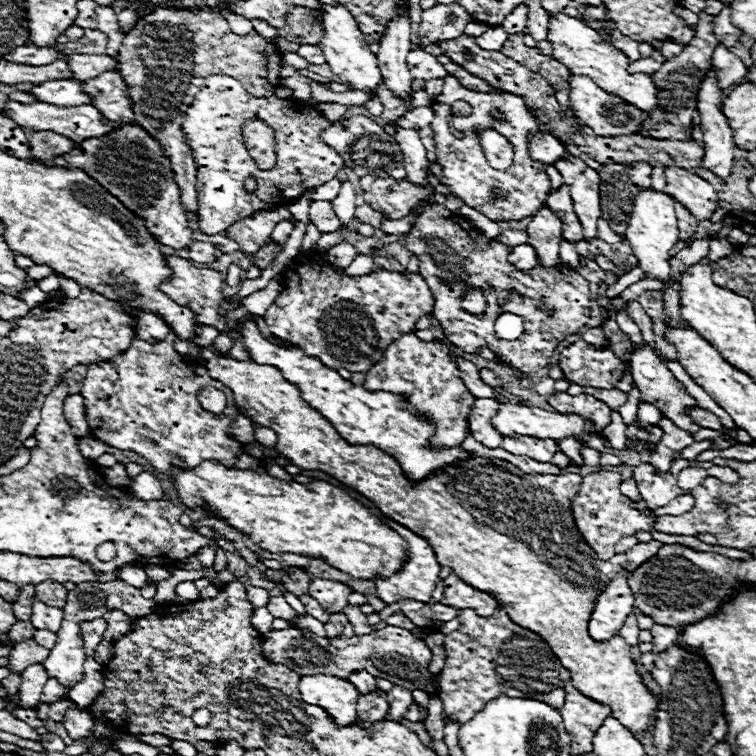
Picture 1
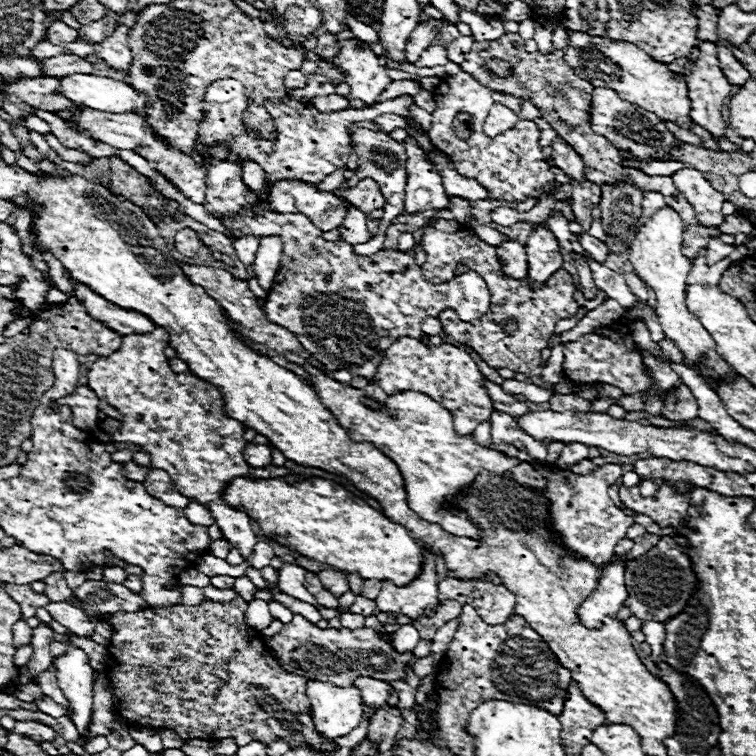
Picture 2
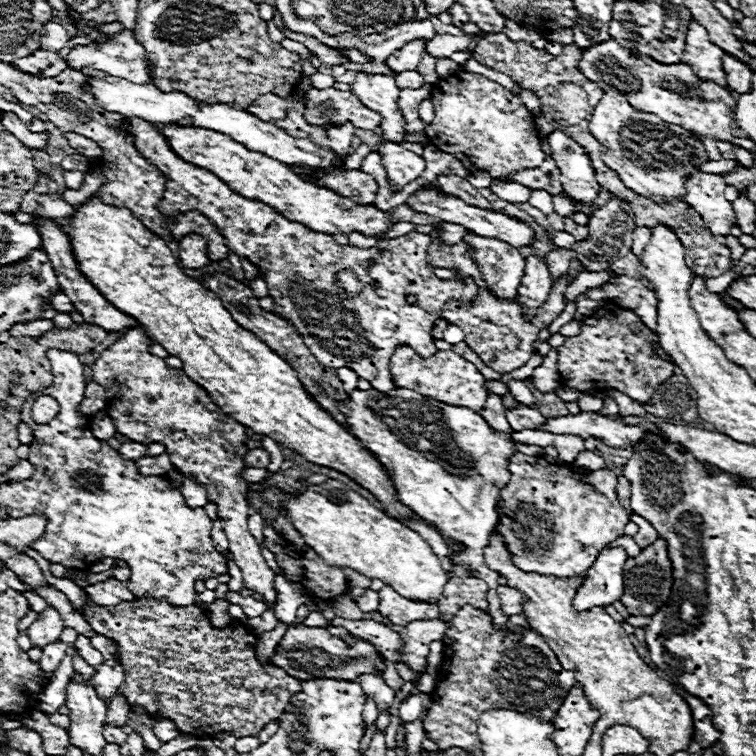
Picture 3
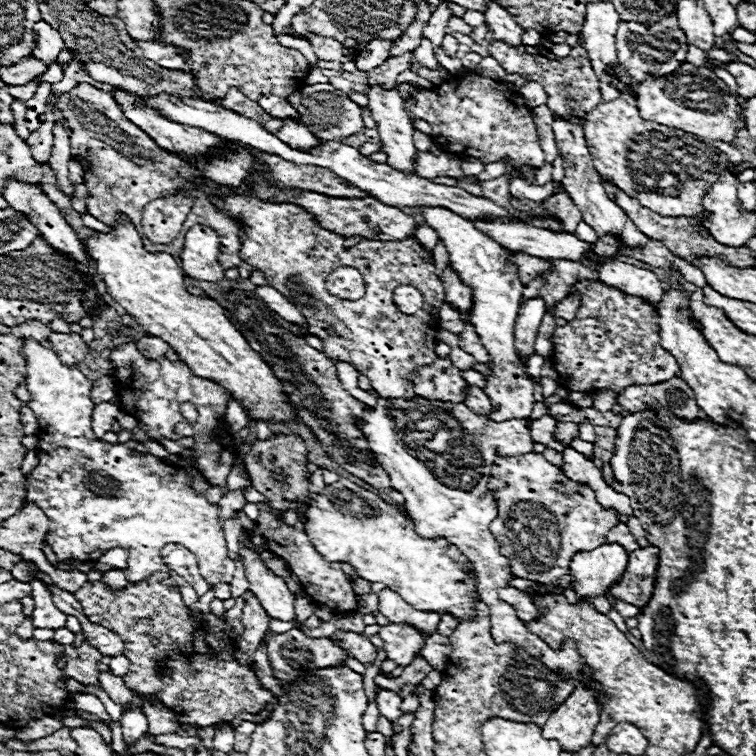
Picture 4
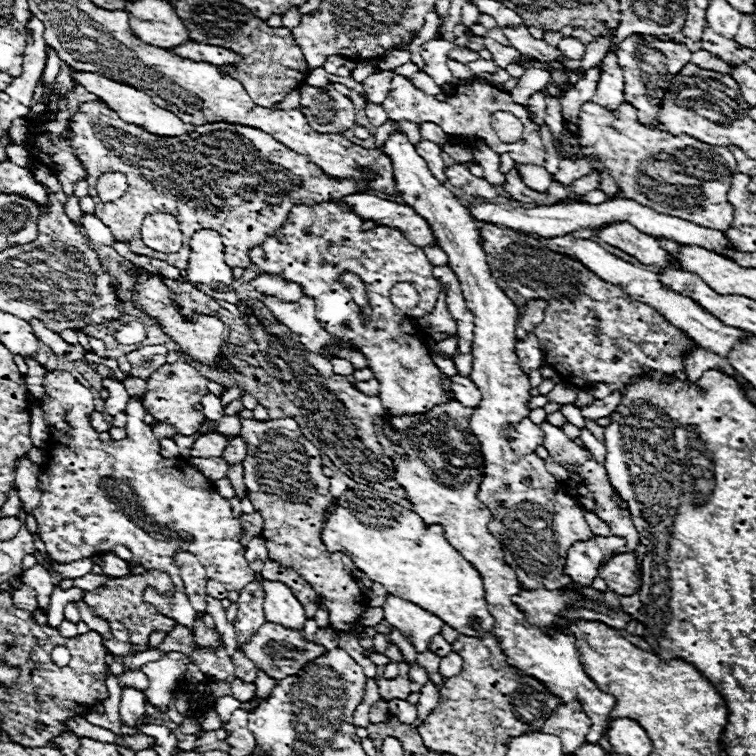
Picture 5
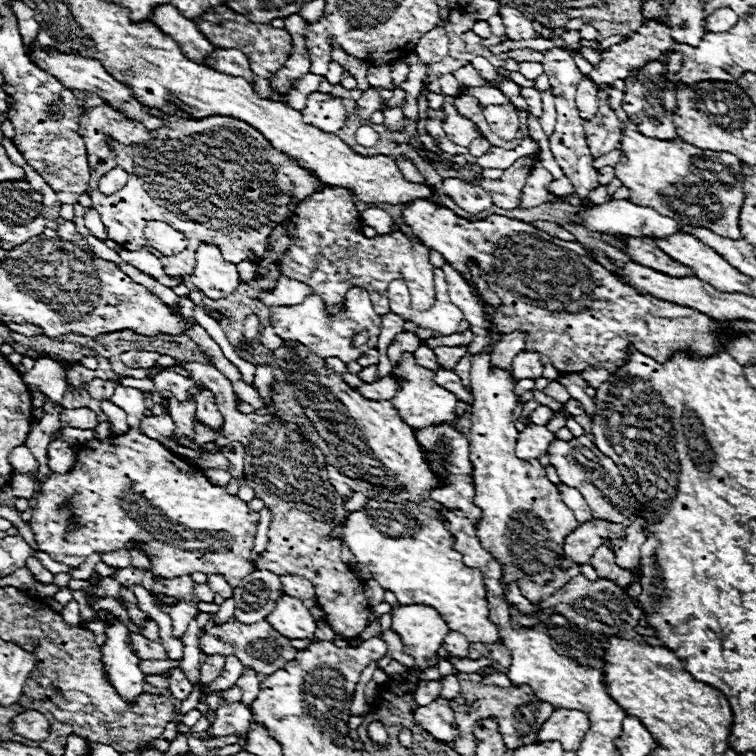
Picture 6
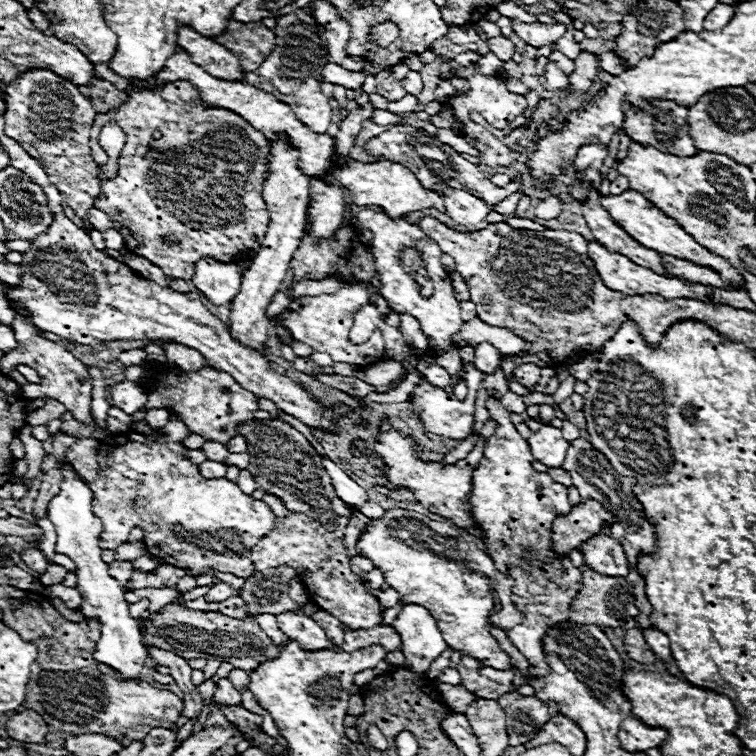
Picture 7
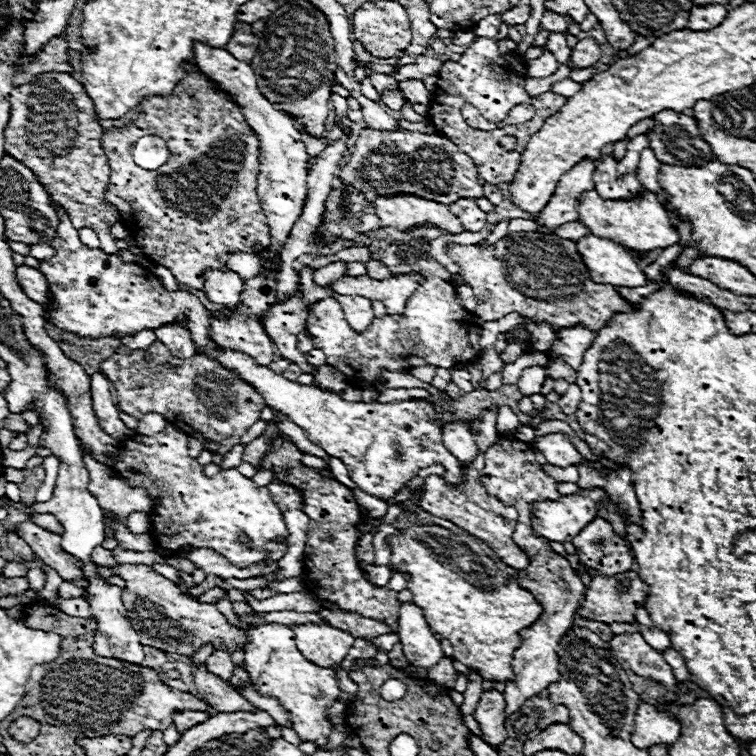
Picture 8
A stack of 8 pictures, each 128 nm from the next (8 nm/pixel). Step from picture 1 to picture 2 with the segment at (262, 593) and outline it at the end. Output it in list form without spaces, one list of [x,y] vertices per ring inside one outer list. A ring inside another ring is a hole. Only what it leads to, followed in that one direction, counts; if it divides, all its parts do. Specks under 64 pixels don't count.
[[[238,576],[238,578],[234,578],[234,590],[236,590],[238,594],[246,590],[248,596],[242,596],[246,602],[254,600],[254,588],[256,588],[256,586],[250,582],[250,578],[246,578],[246,576]]]

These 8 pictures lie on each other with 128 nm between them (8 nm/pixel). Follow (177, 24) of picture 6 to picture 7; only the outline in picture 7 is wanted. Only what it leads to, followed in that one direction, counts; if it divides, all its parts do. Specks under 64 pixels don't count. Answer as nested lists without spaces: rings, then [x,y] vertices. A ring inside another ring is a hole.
[[[182,26],[178,30],[178,44],[190,54],[194,64],[200,64],[212,76],[222,76],[222,80],[244,80],[244,70],[238,58],[214,40],[192,32],[192,28]]]

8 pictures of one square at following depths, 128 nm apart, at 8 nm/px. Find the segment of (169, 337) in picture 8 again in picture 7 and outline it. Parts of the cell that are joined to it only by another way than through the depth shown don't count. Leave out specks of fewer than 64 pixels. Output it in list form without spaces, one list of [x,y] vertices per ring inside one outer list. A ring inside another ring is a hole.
[[[164,342],[164,352],[170,364],[174,364],[176,368],[182,370],[200,370],[202,366],[206,366],[208,362],[202,360],[200,352],[194,352],[194,348],[186,348],[184,344],[176,344],[176,342]]]

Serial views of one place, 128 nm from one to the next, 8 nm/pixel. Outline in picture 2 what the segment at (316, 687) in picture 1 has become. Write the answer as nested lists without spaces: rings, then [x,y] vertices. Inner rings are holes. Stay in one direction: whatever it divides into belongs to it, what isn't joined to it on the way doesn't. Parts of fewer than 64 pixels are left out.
[[[308,680],[306,696],[310,698],[310,714],[316,732],[322,738],[342,738],[360,724],[364,704],[356,686],[340,688],[318,680]]]

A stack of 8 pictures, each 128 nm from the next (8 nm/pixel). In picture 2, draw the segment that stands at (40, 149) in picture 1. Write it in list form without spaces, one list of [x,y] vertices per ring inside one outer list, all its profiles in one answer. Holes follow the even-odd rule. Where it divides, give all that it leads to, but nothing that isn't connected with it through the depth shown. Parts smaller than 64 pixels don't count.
[[[30,114],[30,116],[26,118],[26,124],[28,124],[28,128],[30,128],[30,130],[40,132],[40,134],[48,134],[52,132],[48,123],[38,118],[38,116],[34,116],[34,114]]]

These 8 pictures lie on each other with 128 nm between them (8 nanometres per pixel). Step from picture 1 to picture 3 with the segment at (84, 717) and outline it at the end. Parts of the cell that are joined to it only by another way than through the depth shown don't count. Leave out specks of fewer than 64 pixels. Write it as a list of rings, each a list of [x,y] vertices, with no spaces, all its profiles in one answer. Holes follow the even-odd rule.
[[[58,638],[54,644],[46,644],[46,648],[42,650],[40,666],[42,666],[42,670],[48,674],[48,678],[52,678],[56,666],[58,666],[60,660],[66,656],[66,648],[68,648],[68,644]]]

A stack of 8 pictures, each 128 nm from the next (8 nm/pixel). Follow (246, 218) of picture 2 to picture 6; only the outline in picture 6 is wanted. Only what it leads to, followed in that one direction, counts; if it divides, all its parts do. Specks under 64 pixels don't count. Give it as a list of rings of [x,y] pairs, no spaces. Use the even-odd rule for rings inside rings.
[[[326,186],[322,188],[322,192],[316,192],[314,196],[302,200],[302,204],[296,208],[294,218],[294,244],[290,246],[288,256],[280,262],[282,274],[308,284],[314,294],[318,294],[326,302],[332,314],[342,310],[342,294],[346,294],[346,290],[352,286],[364,288],[370,294],[378,316],[388,314],[390,306],[386,286],[396,278],[406,280],[414,309],[430,309],[436,302],[432,280],[434,266],[428,260],[430,250],[408,240],[402,232],[396,232],[392,236],[378,234],[374,238],[366,238],[362,234],[360,212],[356,210],[352,198],[352,192],[348,192],[346,188]],[[152,220],[144,228],[144,236],[148,240],[148,246],[160,250],[166,256],[174,256],[174,254],[186,250],[186,246],[188,246],[186,236],[182,232],[174,230],[166,222],[158,222],[158,220]],[[404,354],[402,362],[398,366],[394,366],[392,372],[396,376],[404,378],[398,386],[394,400],[390,400],[390,402],[400,412],[400,416],[404,418],[406,424],[410,424],[412,428],[428,428],[428,424],[452,424],[456,420],[456,402],[458,402],[456,396],[452,392],[448,392],[446,388],[440,388],[434,382],[432,370],[416,366],[412,354]]]

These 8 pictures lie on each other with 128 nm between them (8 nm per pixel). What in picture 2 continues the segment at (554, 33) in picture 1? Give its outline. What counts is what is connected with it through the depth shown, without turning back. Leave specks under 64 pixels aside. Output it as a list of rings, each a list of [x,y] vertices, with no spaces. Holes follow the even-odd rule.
[[[568,32],[568,36],[570,40],[566,46],[566,62],[570,68],[574,68],[574,72],[578,72],[578,76],[590,80],[592,84],[596,84],[596,80],[602,80],[606,88],[618,92],[618,96],[630,100],[630,104],[654,112],[662,120],[678,122],[678,126],[684,128],[694,126],[690,120],[690,98],[684,96],[684,90],[680,88],[680,76],[674,74],[668,64],[652,60],[646,52],[628,42],[590,36],[584,32]]]

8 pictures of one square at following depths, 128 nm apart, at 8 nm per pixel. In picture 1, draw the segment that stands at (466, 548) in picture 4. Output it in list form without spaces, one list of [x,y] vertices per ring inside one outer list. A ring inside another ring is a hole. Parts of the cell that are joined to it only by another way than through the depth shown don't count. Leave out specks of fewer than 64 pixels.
[[[240,320],[238,324],[244,334],[242,342],[252,354],[254,362],[270,364],[282,370],[286,380],[294,382],[300,388],[302,398],[312,404],[312,408],[322,412],[322,416],[330,420],[330,424],[342,434],[344,440],[348,440],[350,444],[372,444],[382,452],[390,454],[398,460],[404,474],[412,482],[418,484],[418,480],[426,480],[426,476],[432,476],[434,472],[438,472],[438,468],[446,468],[446,464],[456,464],[474,456],[462,446],[430,448],[428,442],[436,432],[436,424],[428,418],[422,418],[406,398],[382,390],[368,392],[364,386],[356,386],[350,380],[344,380],[336,370],[326,368],[318,358],[306,356],[300,348],[274,346],[260,334],[254,322]]]

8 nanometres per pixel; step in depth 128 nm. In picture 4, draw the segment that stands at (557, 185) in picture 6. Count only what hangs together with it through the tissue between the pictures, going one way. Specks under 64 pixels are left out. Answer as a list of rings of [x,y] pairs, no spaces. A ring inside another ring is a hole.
[[[620,98],[600,102],[586,114],[584,124],[586,146],[602,182],[610,180],[628,196],[634,196],[646,208],[660,216],[686,216],[704,222],[708,212],[702,208],[704,194],[712,188],[722,172],[726,172],[728,156],[712,144],[696,140],[692,134],[654,124],[638,116],[638,108]]]

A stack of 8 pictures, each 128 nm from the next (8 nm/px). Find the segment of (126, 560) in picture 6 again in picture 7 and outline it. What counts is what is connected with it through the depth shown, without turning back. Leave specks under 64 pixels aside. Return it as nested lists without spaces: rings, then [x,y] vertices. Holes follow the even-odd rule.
[[[142,540],[126,542],[116,548],[116,560],[136,560],[144,554],[146,554],[146,544],[142,544]]]

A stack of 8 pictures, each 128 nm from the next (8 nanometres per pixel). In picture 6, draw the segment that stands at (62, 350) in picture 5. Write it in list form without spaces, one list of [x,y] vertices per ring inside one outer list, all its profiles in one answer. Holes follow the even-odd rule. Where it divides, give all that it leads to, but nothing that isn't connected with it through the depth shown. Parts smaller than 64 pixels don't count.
[[[8,322],[6,324],[12,332],[18,332],[18,334],[24,334],[24,336],[34,336],[34,334],[42,334],[40,328],[36,328],[34,324],[16,324],[16,322]],[[44,360],[40,364],[44,364],[44,366],[34,366],[30,372],[26,372],[22,376],[26,386],[40,388],[54,404],[62,406],[62,398],[64,398],[64,390],[66,390],[64,370],[54,360]]]

